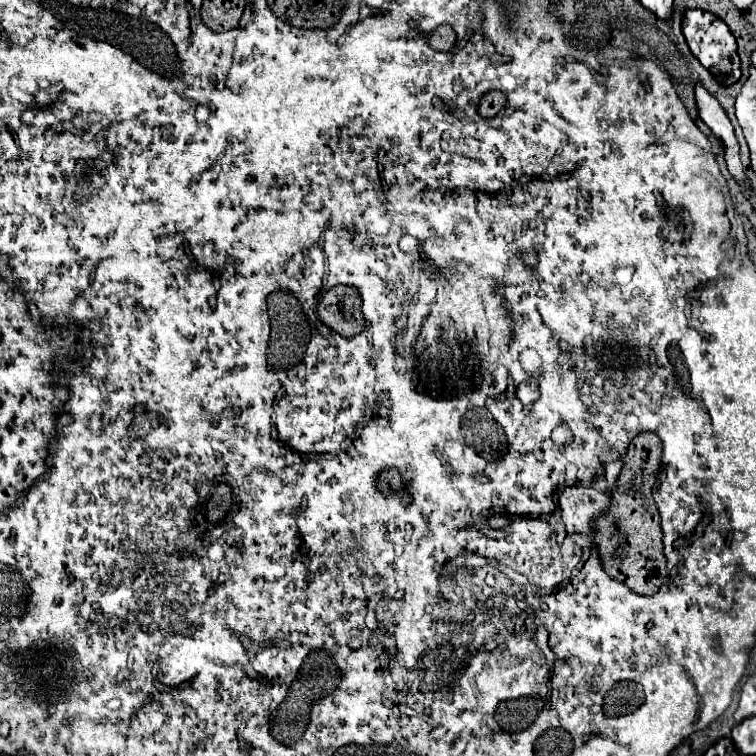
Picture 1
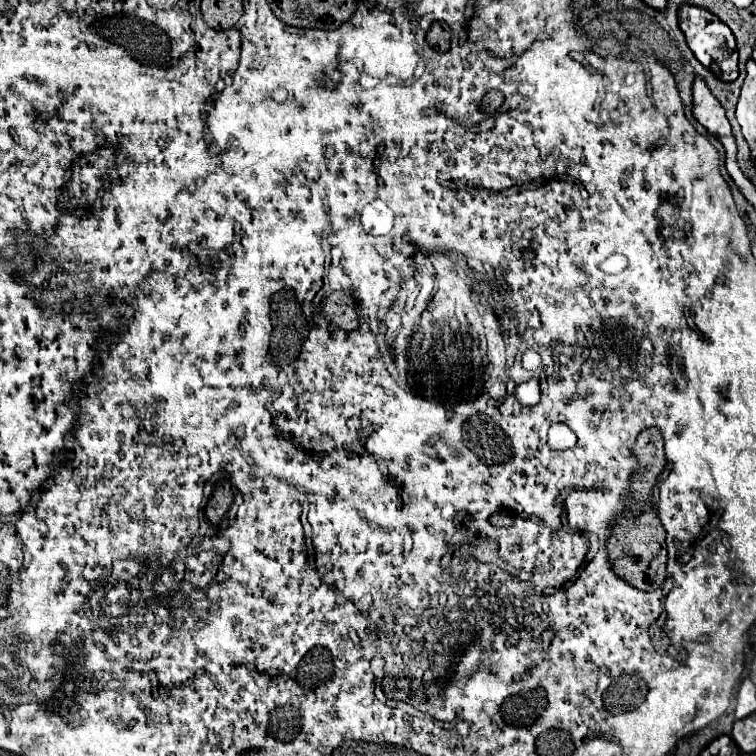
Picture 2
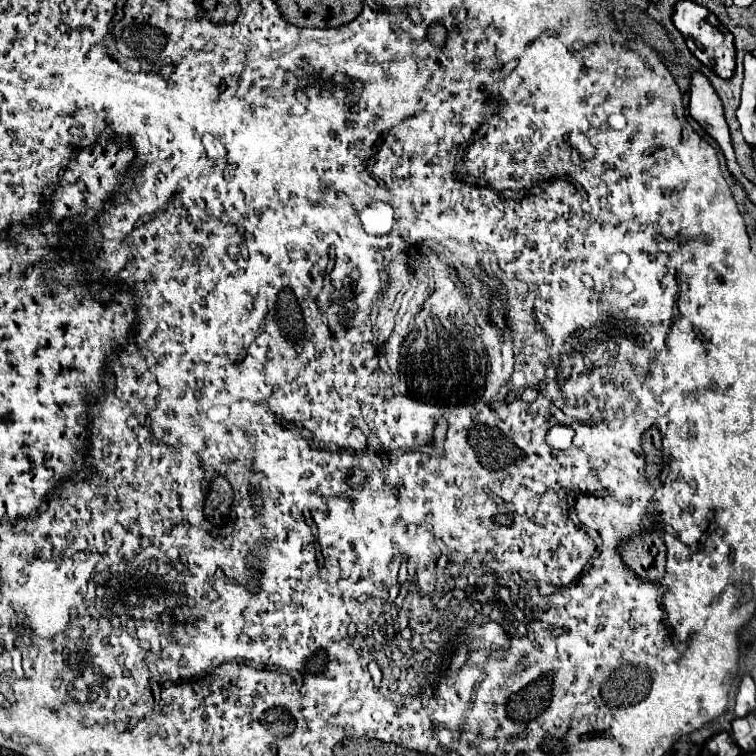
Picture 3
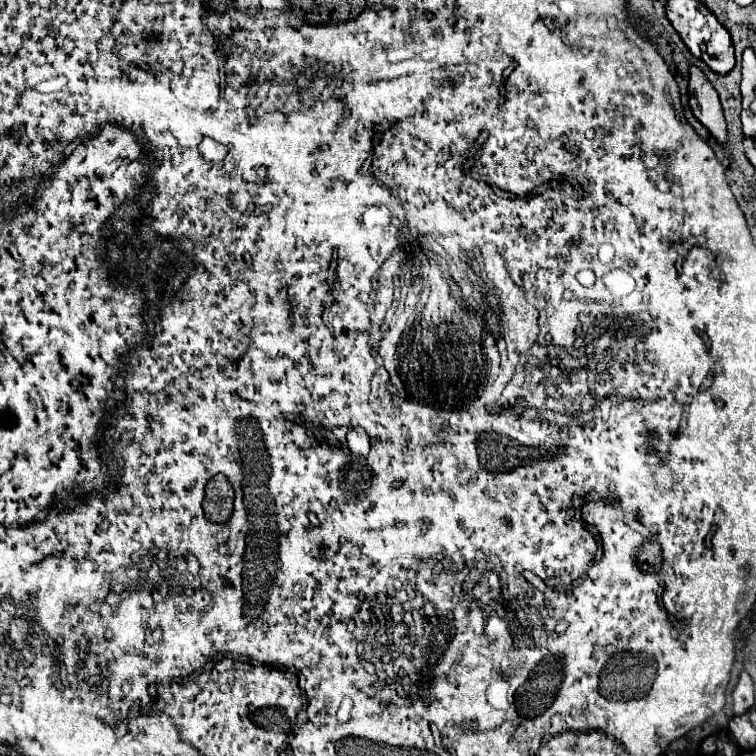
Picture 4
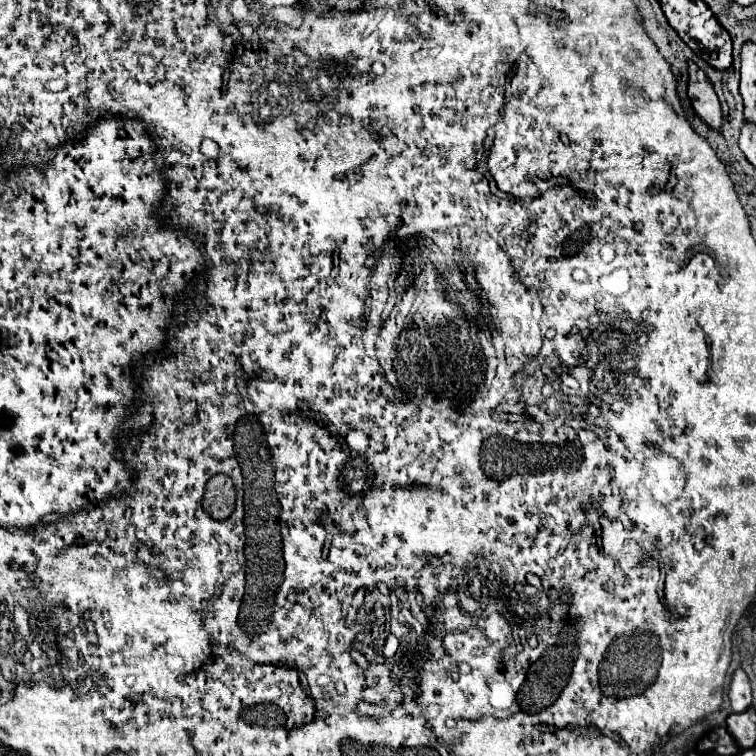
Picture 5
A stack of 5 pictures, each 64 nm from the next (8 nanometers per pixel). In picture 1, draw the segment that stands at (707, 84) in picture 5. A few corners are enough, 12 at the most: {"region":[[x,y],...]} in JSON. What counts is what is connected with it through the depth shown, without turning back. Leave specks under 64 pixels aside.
{"region":[[696,86],[700,120],[722,140],[726,152],[738,152],[732,124],[718,100]]}

